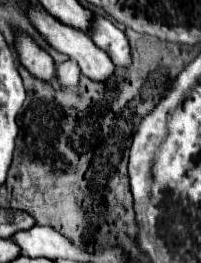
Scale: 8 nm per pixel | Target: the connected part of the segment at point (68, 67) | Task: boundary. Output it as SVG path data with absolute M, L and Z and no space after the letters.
M68 59L68 61L58 65L58 81L56 81L56 85L72 87L72 85L78 85L78 81L80 81L80 67L78 67L76 61Z

